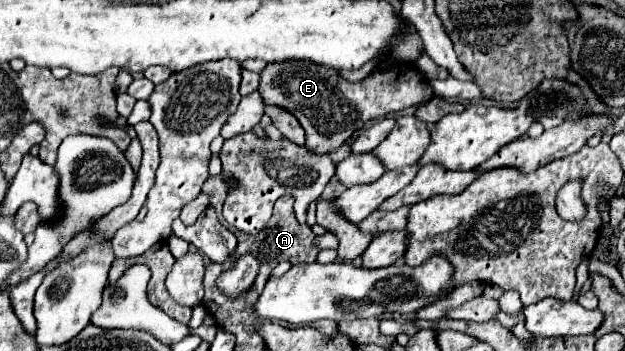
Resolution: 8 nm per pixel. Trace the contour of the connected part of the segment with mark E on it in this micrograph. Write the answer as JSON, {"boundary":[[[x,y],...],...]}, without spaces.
{"boundary":[[[313,61],[267,63],[257,91],[265,105],[287,109],[301,121],[301,127],[307,133],[307,149],[315,153],[331,153],[365,123],[399,113],[407,107],[417,107],[433,97],[431,85],[413,63],[397,63],[385,71],[375,71],[359,83],[349,83],[339,77],[337,69],[327,69]]]}

